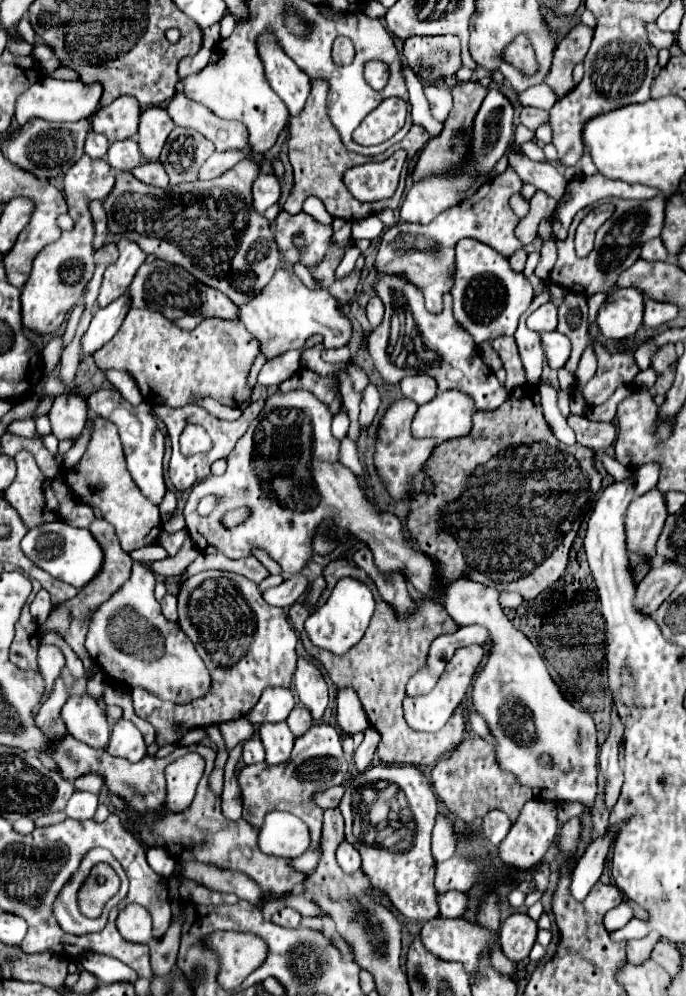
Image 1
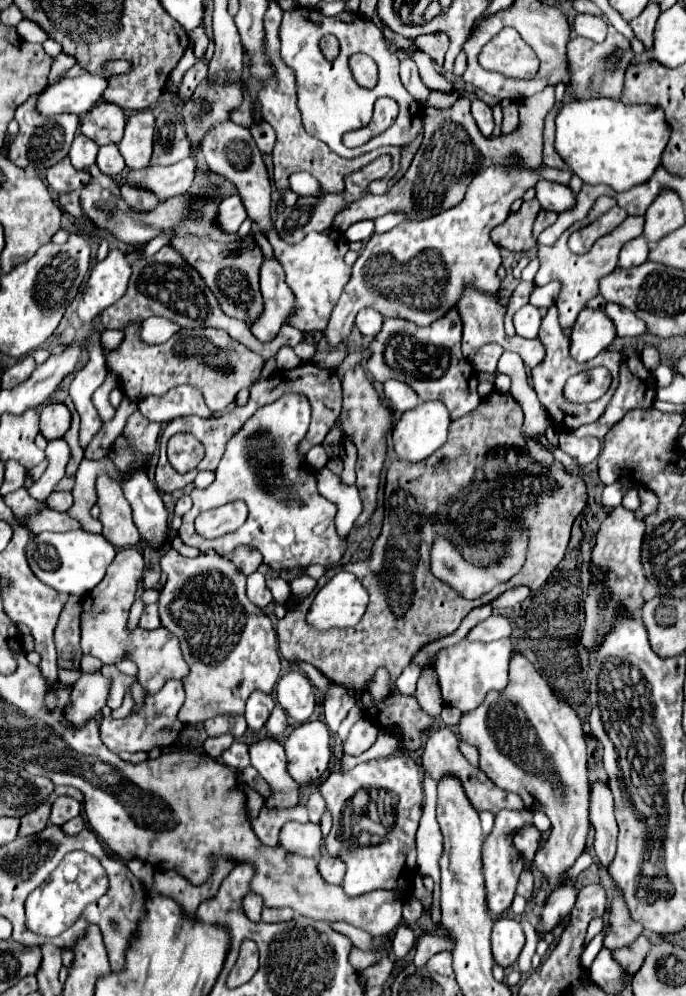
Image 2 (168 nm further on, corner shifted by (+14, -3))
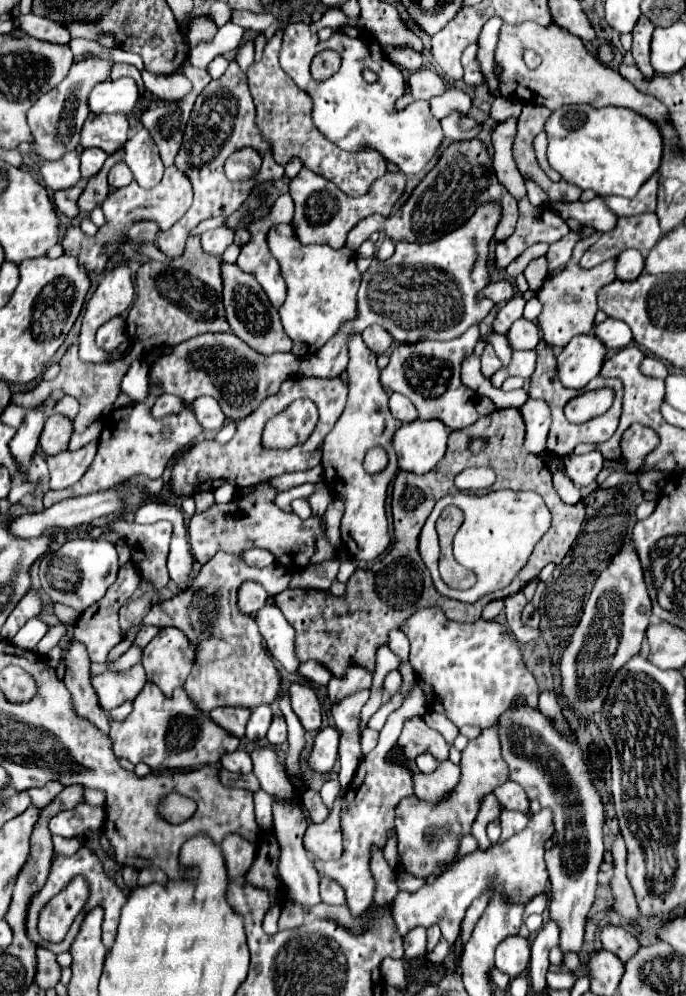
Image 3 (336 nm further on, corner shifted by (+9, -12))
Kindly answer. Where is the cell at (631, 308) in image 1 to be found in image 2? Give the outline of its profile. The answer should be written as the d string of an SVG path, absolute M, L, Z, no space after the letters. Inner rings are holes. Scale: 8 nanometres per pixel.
M582 309L570 335L572 357L580 363L594 359L616 339L616 327L602 309Z

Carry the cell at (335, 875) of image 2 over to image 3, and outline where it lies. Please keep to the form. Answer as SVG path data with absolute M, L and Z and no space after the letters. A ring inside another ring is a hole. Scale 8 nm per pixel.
M321 878L321 900L329 906L343 906L345 904L345 892L331 878Z

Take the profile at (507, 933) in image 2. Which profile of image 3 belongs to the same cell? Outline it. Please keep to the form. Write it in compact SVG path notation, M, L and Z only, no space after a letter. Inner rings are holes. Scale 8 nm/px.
M523 936L505 938L495 950L495 966L509 974L511 978L519 976L529 964L529 942Z

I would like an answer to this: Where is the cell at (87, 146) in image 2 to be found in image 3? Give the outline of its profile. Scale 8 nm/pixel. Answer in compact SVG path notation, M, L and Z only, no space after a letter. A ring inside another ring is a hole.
M97 148L83 150L81 152L81 178L89 180L91 176L95 176L103 168L105 160L107 160L105 150L97 150Z

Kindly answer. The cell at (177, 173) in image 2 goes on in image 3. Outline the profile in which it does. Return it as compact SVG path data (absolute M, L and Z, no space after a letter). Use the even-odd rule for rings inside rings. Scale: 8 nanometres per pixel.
M169 166L169 168L165 168L163 180L151 190L141 188L137 182L131 182L125 188L113 190L101 206L103 214L105 214L105 220L107 220L105 226L101 226L95 236L83 236L77 226L69 226L63 240L61 240L63 252L67 256L77 258L79 266L85 268L89 280L93 282L93 272L101 274L105 270L109 258L119 252L121 244L127 238L127 230L129 230L131 222L151 220L159 226L159 230L169 230L189 210L191 200L193 200L193 192L191 192L191 186L189 186L189 178L183 172L179 172L175 166Z

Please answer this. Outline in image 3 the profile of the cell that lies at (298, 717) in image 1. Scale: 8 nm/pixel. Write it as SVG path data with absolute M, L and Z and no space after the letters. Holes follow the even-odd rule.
M275 716L275 718L273 718L271 728L269 728L269 732L267 732L267 740L269 740L269 744L273 744L273 746L279 746L279 744L283 744L283 742L287 740L287 724L285 724L283 716Z

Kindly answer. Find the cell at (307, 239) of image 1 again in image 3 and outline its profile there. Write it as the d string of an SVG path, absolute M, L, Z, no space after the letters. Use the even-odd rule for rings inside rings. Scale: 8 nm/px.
M301 168L299 176L295 176L295 180L291 180L289 186L289 194L295 202L293 228L303 244L329 244L331 248L343 248L349 230L357 222L361 222L371 214L391 216L403 192L405 192L405 174L401 172L387 172L383 178L377 178L377 182L373 182L369 194L351 198L341 190L337 190L337 186L327 178L321 178L309 168Z

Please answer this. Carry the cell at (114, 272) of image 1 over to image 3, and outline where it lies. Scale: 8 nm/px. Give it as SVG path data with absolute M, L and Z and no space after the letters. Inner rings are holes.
M127 266L113 268L111 272L107 272L103 276L103 280L97 284L95 294L91 296L91 300L87 302L87 308L85 308L85 316L83 316L83 324L81 324L81 336L79 336L79 358L81 360L85 360L85 362L101 362L101 360L109 358L109 354L105 350L97 348L95 332L107 320L123 314L131 306L133 296L135 296L135 286L133 286L133 280L131 280L131 270Z

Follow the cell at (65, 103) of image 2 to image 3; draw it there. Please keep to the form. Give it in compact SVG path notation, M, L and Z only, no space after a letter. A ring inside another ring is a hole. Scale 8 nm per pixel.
M119 78L107 80L93 88L89 96L89 110L93 114L131 114L131 110L139 102L139 86L133 78Z

